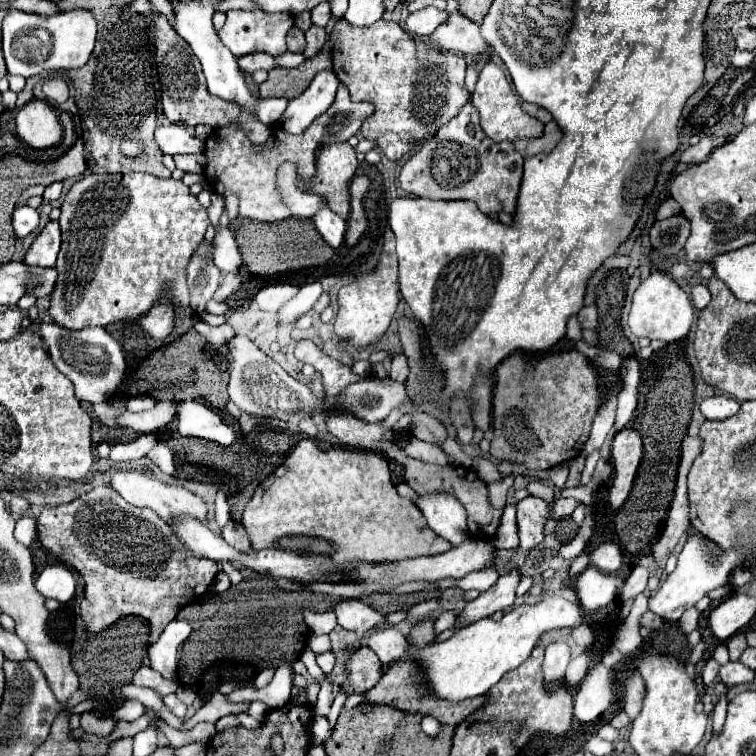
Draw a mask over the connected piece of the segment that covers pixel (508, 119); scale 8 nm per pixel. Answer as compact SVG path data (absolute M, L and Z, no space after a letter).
M487 62L483 66L483 70L479 74L479 80L477 80L477 86L475 86L475 92L471 96L471 102L479 110L481 126L485 130L485 134L493 142L503 142L503 140L515 142L517 138L519 140L523 140L523 138L539 138L543 134L543 124L537 118L523 112L523 108L519 106L519 98L517 98L515 90L507 82L503 70L493 62Z

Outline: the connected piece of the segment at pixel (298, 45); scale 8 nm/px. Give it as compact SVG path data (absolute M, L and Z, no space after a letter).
M293 26L287 34L287 48L291 52L303 52L305 50L305 34L297 26Z

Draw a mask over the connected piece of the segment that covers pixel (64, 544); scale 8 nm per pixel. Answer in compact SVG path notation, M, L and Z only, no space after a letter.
M111 486L93 488L91 492L63 506L43 508L41 514L37 516L37 538L49 556L59 558L63 564L75 568L81 574L85 582L81 616L89 632L103 630L123 616L137 614L149 622L151 626L149 638L151 642L157 642L163 628L177 616L177 612L185 604L201 596L213 582L215 574L219 572L217 562L195 556L177 538L171 526L161 522L161 518L153 514L153 510L129 506Z

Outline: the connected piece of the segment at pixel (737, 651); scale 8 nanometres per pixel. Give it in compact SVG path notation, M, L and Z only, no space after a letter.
M737 632L735 636L731 636L731 638L729 638L727 646L729 646L729 656L731 656L731 660L735 662L735 660L741 656L741 652L747 648L745 634L743 634L743 632Z

